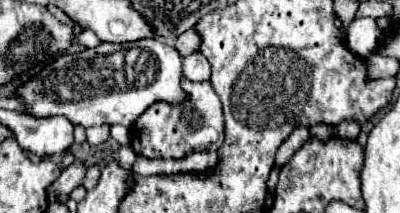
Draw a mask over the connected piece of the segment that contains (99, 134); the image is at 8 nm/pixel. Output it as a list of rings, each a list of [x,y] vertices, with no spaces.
[[[98,125],[98,127],[86,127],[86,141],[90,145],[100,145],[110,137],[110,127],[108,125]]]

